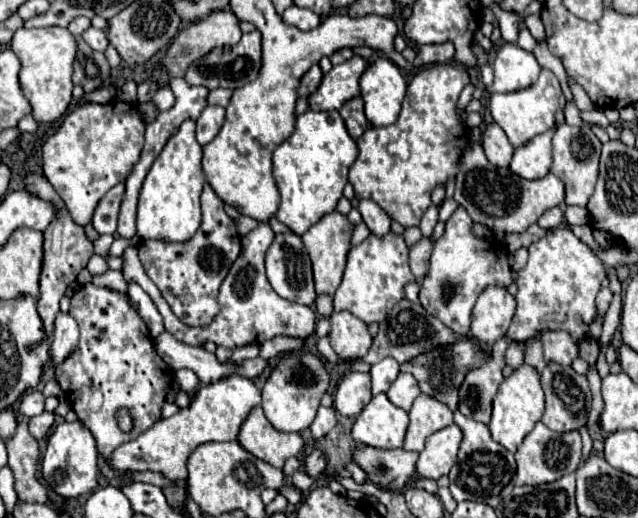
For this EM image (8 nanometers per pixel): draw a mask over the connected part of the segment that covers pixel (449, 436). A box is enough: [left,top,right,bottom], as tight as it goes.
[416,424,462,480]

